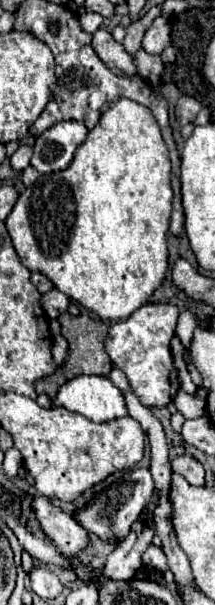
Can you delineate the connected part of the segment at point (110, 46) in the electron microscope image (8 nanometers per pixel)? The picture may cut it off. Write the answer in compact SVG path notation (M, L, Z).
M99 28L93 34L93 50L115 74L125 74L125 76L137 74L137 66L133 58L125 52L125 48L119 42L113 40L113 36L107 30Z

